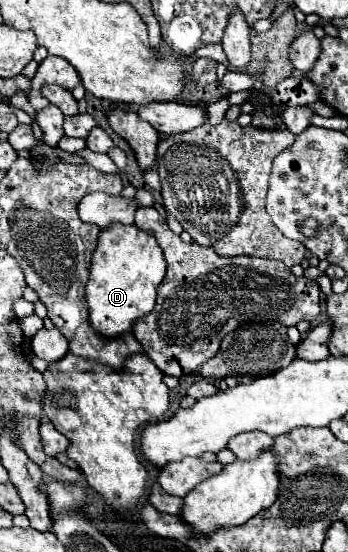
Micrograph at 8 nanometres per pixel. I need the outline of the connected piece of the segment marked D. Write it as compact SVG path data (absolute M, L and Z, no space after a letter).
M114 222L108 228L104 228L100 238L98 238L98 246L94 250L94 256L92 256L90 278L88 278L88 284L86 284L86 300L88 300L92 328L106 338L116 338L124 332L130 332L132 322L136 318L148 314L154 308L156 288L162 282L164 274L166 274L166 260L164 260L162 248L158 246L154 234L148 234L148 232L140 230L136 224L124 226L120 222Z

